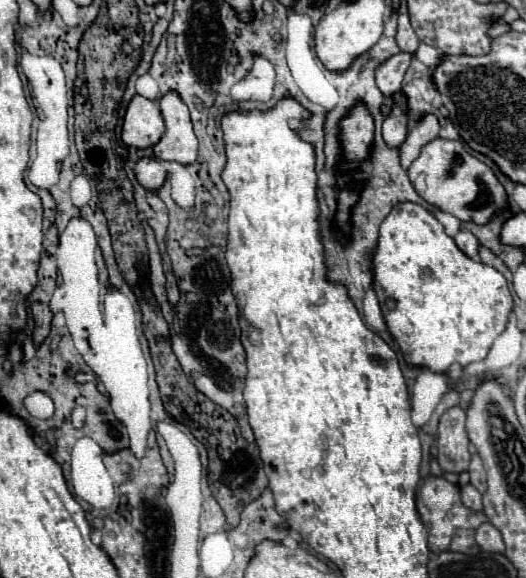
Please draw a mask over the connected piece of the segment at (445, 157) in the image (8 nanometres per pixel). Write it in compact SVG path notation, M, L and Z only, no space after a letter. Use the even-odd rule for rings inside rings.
M435 139L427 143L407 173L415 191L429 205L457 217L459 221L487 225L495 213L509 211L507 191L499 183L495 171L471 153L467 153L461 141Z

